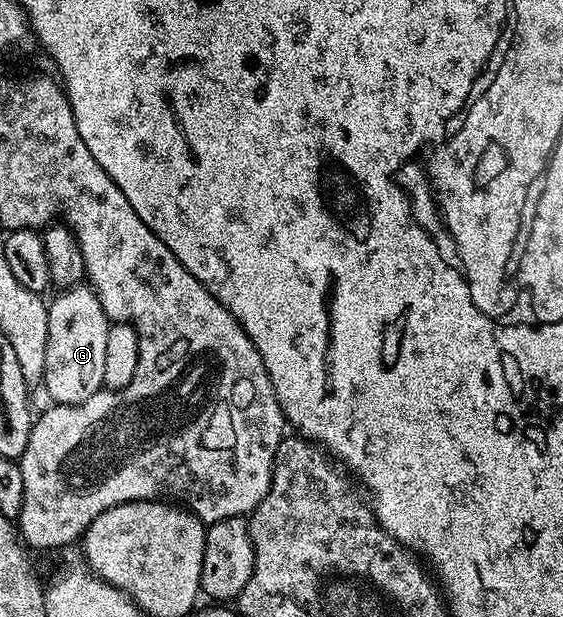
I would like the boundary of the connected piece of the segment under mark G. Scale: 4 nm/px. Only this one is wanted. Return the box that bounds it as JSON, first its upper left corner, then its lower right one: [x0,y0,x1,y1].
[42,284,109,408]

